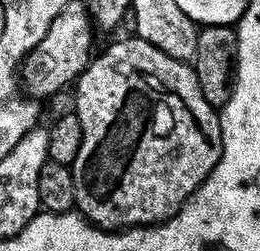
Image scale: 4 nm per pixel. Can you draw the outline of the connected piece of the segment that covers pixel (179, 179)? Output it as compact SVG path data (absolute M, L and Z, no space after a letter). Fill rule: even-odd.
M138 36L112 42L89 61L74 83L74 112L82 120L82 148L70 167L74 176L75 209L102 230L155 226L175 216L182 204L210 176L224 150L217 107L202 96L195 69L166 56Z

